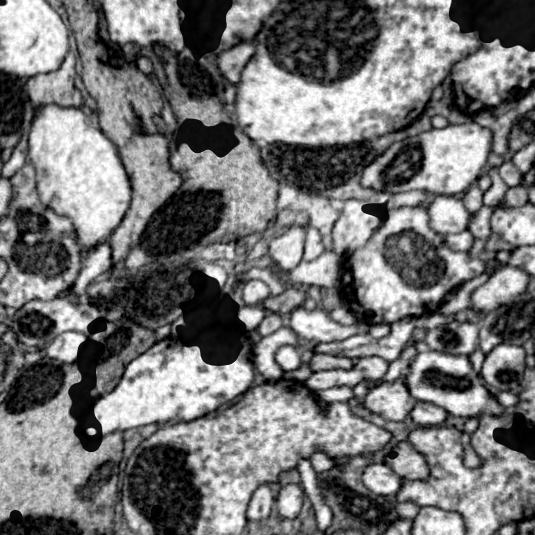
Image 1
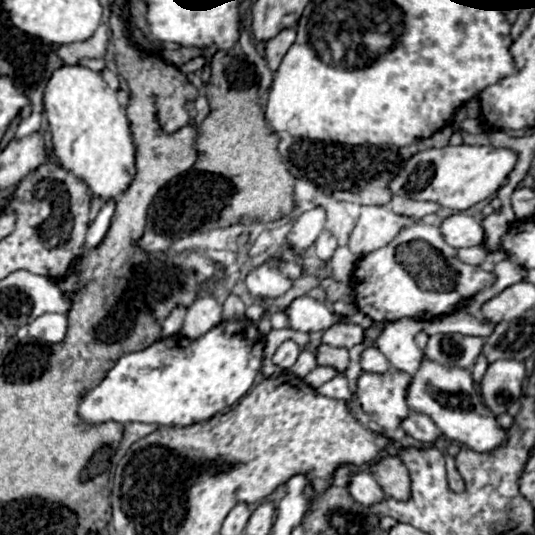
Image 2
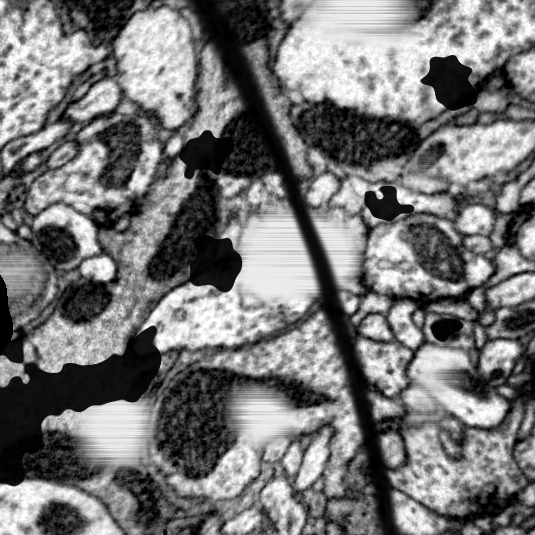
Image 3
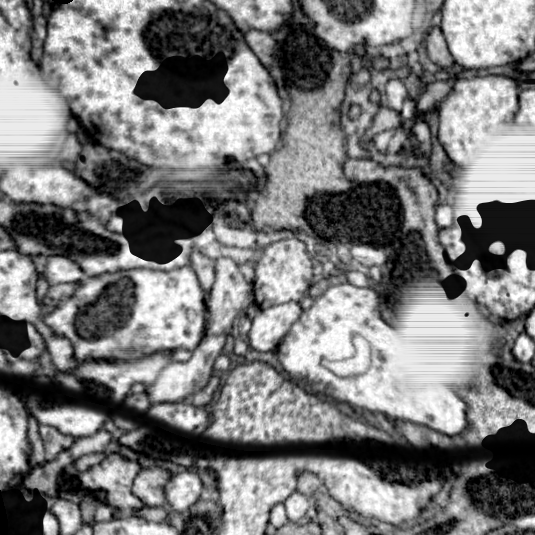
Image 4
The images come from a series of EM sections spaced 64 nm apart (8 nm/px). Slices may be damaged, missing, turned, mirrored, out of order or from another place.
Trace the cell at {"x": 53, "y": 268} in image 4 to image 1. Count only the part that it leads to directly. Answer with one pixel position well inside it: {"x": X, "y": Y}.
{"x": 446, "y": 215}

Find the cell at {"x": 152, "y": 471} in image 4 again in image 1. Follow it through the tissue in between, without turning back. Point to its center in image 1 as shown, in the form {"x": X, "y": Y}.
{"x": 408, "y": 464}

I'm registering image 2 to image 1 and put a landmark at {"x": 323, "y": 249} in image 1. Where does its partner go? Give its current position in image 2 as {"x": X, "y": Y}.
{"x": 331, "y": 246}

